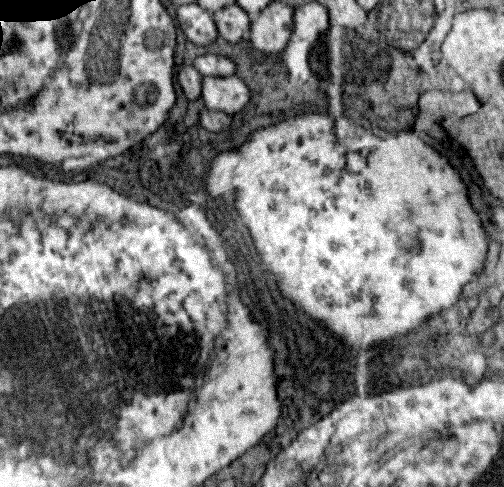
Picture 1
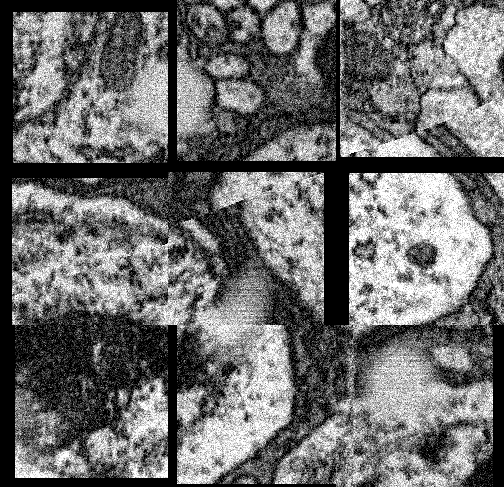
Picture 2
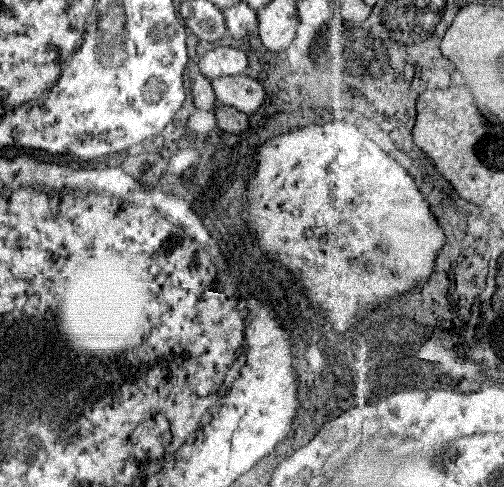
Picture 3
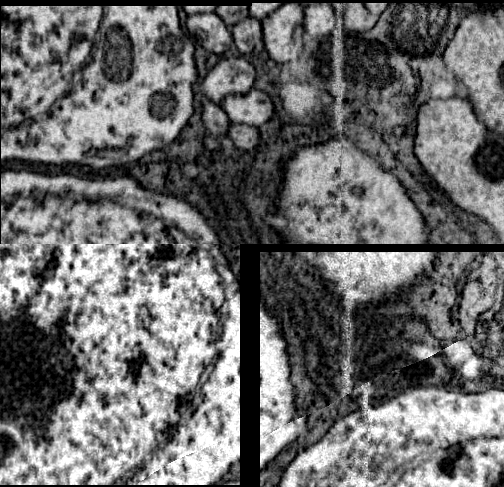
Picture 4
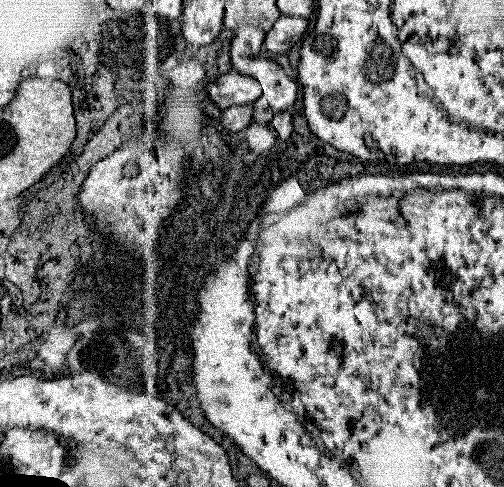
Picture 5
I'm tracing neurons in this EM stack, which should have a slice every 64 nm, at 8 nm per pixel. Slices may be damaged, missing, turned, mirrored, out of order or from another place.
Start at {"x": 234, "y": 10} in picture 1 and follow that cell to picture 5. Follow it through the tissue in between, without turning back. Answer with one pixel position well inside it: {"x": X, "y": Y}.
{"x": 249, "y": 39}

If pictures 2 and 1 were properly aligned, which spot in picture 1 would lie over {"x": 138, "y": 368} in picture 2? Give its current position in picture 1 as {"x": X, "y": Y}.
{"x": 122, "y": 377}

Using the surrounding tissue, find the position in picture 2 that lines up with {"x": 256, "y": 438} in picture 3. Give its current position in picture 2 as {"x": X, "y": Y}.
{"x": 266, "y": 426}

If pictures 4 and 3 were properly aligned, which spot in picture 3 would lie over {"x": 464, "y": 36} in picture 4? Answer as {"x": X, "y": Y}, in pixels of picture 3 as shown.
{"x": 462, "y": 26}

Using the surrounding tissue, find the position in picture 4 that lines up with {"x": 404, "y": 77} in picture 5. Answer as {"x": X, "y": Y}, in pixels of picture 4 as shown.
{"x": 95, "y": 76}

